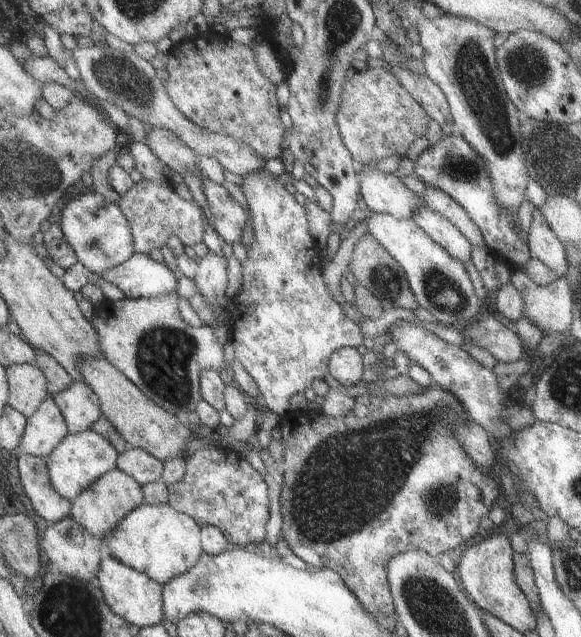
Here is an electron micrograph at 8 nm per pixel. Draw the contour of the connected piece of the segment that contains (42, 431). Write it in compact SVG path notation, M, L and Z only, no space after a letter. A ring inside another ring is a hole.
M47 397L26 419L17 452L46 457L69 433L62 412L52 397Z

